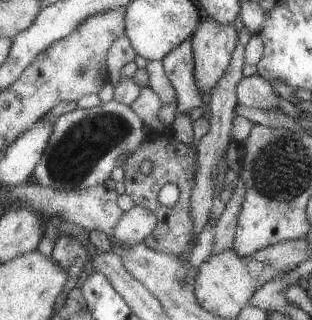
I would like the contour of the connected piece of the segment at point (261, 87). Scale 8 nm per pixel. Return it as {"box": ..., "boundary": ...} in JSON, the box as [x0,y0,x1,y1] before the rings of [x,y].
{"box":[238,73,279,110],"boundary":[[[256,73],[244,77],[238,85],[238,101],[250,108],[274,110],[278,108],[279,99],[275,95],[274,85]]]}

